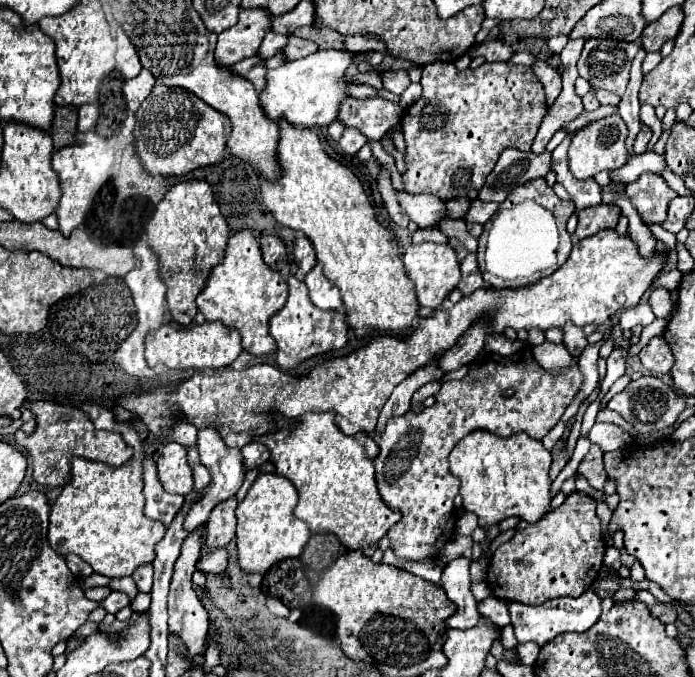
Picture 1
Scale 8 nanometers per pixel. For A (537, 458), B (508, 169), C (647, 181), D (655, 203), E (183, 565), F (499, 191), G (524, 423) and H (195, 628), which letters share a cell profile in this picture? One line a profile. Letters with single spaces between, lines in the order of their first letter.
A
B F
C D
E H
G

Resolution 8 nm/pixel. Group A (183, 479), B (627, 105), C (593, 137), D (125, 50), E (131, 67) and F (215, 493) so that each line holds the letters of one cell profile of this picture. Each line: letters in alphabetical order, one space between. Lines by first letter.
A
B
C
D E
F

